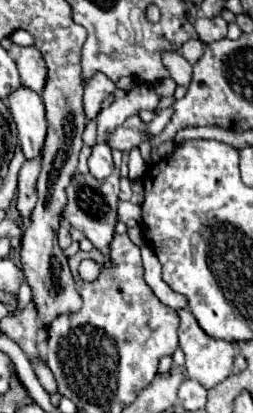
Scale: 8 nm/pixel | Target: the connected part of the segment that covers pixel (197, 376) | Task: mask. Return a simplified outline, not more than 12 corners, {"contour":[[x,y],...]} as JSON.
{"contour":[[188,309],[178,339],[188,377],[212,389],[232,373],[234,347],[206,335]]}

